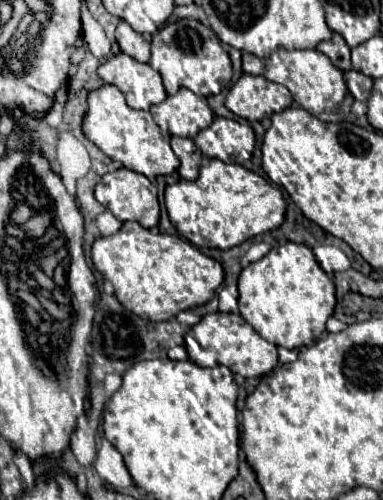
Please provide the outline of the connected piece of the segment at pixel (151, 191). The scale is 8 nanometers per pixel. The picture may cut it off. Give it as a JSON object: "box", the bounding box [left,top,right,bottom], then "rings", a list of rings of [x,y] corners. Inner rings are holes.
{"box":[95,167,160,229],"rings":[[[121,167],[117,171],[103,175],[101,181],[95,187],[95,197],[103,207],[111,209],[111,213],[119,221],[137,221],[139,225],[143,225],[147,229],[155,227],[159,223],[160,205],[156,183],[150,181],[141,173],[135,173],[131,169]]]}

